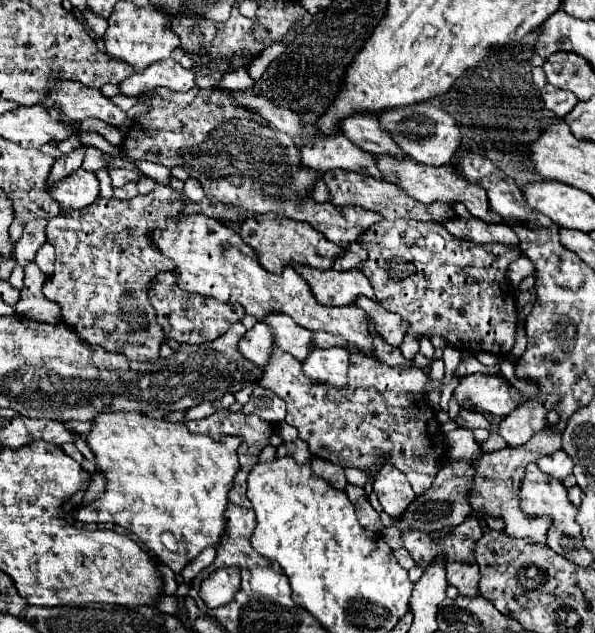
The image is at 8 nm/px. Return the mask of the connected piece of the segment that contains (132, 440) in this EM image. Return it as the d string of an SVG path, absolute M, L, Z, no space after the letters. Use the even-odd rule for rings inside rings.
M120 410L96 414L92 420L92 430L86 434L86 444L94 454L98 470L106 478L106 486L98 500L72 508L72 514L80 522L114 522L132 530L152 550L152 554L170 566L176 574L180 574L182 568L192 562L206 546L218 544L226 528L226 494L232 486L234 474L238 472L236 448L242 444L240 436L222 436L220 440L212 440L210 436L190 432L184 422L168 422L162 418L150 418L142 412ZM166 530L170 530L176 538L176 552L168 550L160 540L160 534Z

